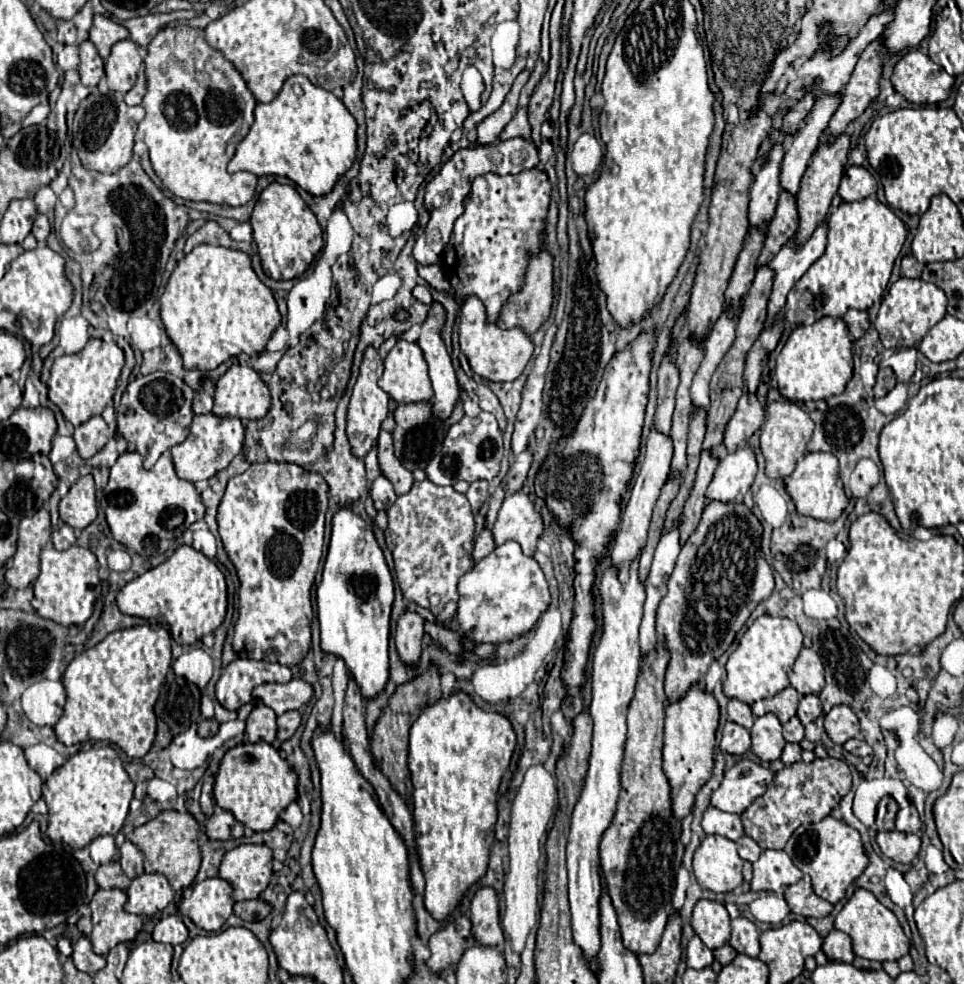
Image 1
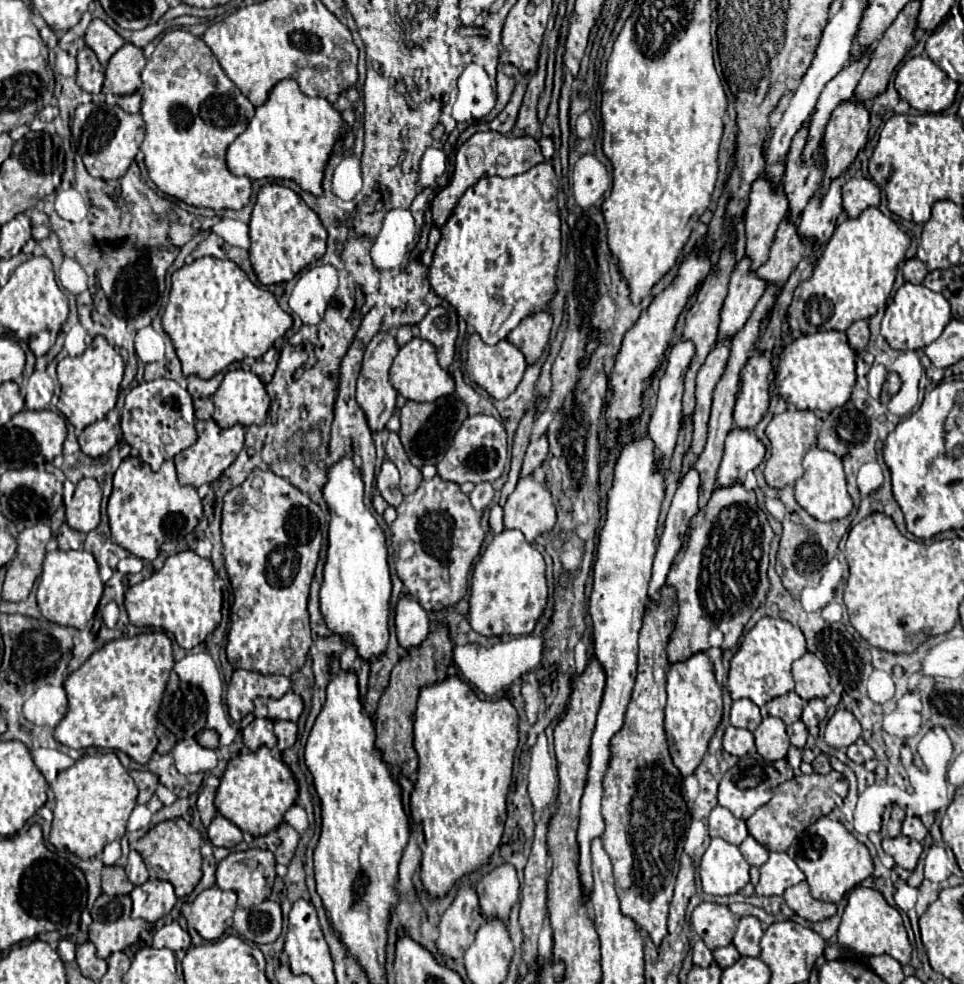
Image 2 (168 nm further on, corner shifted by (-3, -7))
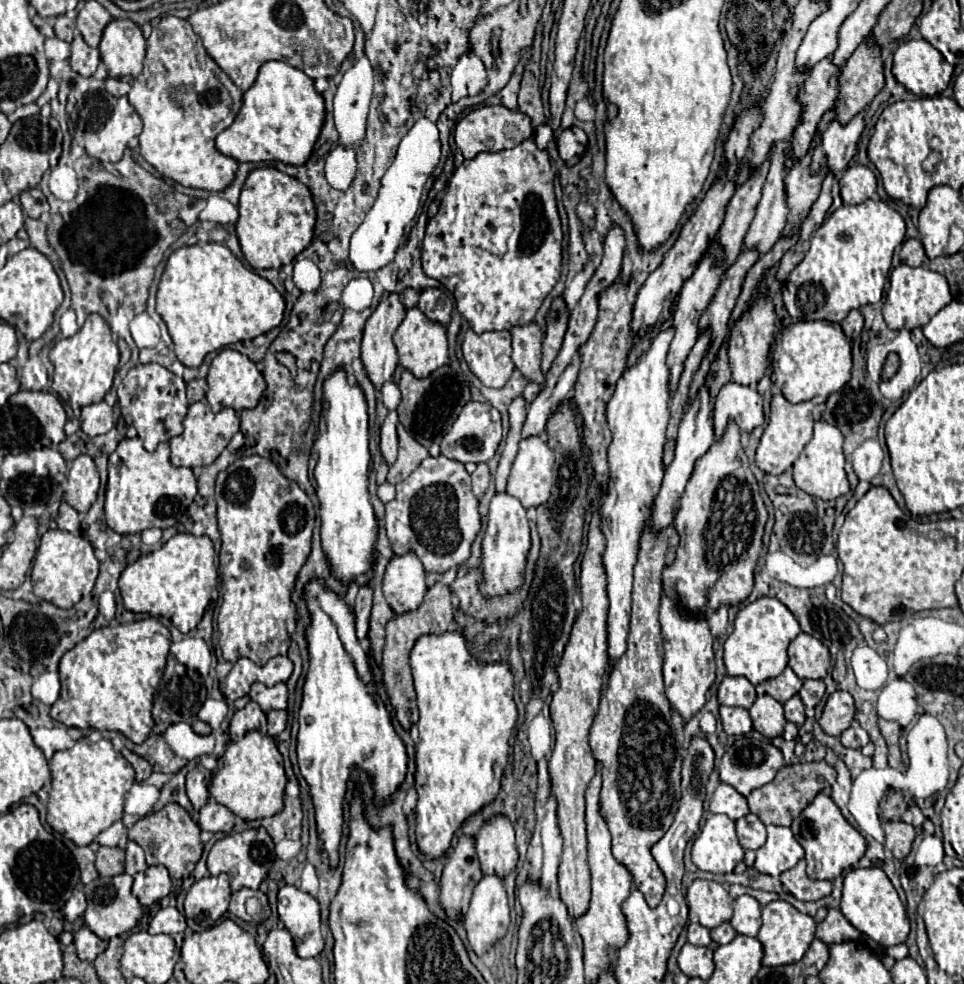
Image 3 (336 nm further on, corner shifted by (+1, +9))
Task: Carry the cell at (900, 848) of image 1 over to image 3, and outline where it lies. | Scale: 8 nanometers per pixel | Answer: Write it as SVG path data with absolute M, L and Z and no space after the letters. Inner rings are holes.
M890 820L882 824L884 832L886 832L886 842L884 846L892 852L892 856L896 860L904 860L912 848L912 840L916 836L914 826L902 822L902 820Z

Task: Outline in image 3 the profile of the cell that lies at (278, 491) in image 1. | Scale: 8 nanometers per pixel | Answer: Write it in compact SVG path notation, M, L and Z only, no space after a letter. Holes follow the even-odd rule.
M248 456L232 462L216 480L218 528L222 534L220 548L220 576L222 576L222 606L218 614L218 642L222 656L236 662L240 656L264 666L272 656L288 652L288 644L296 626L296 608L290 600L296 574L310 554L312 528L316 520L314 504L308 494L292 480L280 474L276 464L268 458Z

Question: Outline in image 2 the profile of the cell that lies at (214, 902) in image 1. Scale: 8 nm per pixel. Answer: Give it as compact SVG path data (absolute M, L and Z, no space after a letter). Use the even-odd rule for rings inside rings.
M212 886L198 894L192 902L188 924L198 930L204 940L218 940L226 928L232 926L232 914L236 910L236 892L220 890Z

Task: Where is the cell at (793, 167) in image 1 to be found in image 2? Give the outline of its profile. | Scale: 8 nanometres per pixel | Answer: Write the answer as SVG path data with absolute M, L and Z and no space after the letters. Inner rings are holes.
M870 50L864 52L864 56L860 60L854 60L850 62L848 66L844 66L840 70L840 74L836 78L832 78L826 88L822 90L820 94L820 100L816 104L816 110L810 118L810 128L808 128L808 142L804 146L804 152L802 152L802 160L810 160L814 156L814 150L820 146L820 140L822 140L822 134L824 134L824 128L830 120L830 114L842 104L842 102L848 102L852 96L854 96L854 90L856 90L856 84L860 80L860 76L864 74L864 68L868 66L868 56L870 56Z

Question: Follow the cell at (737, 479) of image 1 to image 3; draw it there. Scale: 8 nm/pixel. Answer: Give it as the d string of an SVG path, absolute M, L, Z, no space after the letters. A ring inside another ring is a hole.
M726 382L714 398L714 424L716 438L724 432L728 420L734 418L740 430L754 430L764 422L762 414L762 394L756 386L742 386L736 382Z

